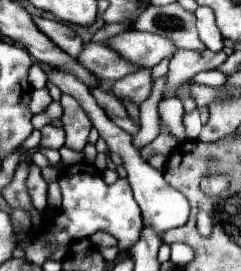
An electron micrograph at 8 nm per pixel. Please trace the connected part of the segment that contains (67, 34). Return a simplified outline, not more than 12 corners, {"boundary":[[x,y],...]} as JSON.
{"boundary":[[33,18],[69,56],[79,56],[85,42],[63,22]]}

